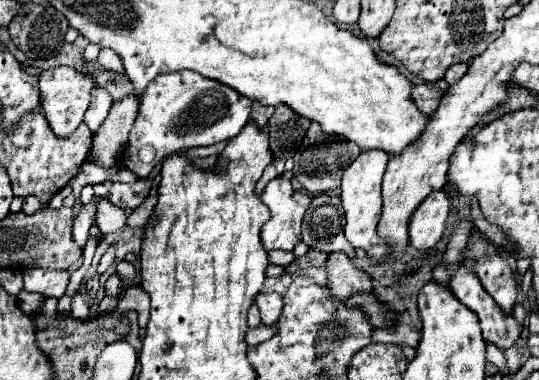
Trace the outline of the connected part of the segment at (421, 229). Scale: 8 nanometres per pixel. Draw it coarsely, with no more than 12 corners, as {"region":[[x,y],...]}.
{"region":[[449,195],[425,197],[409,223],[411,247],[439,243],[449,217]]}

